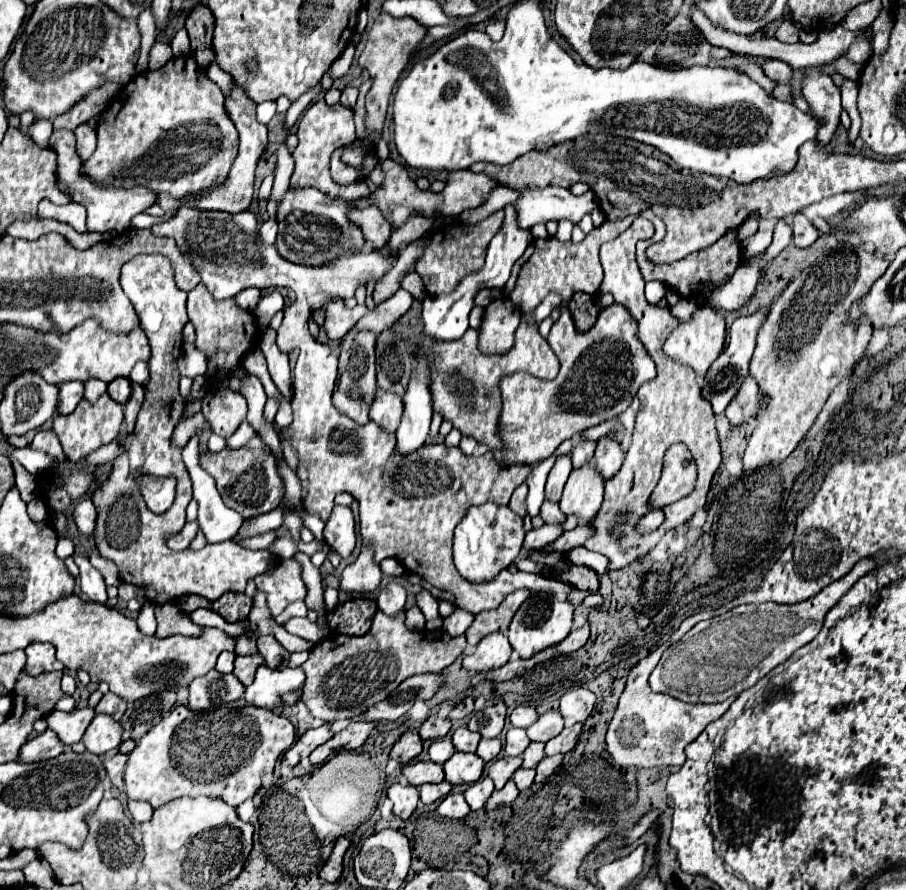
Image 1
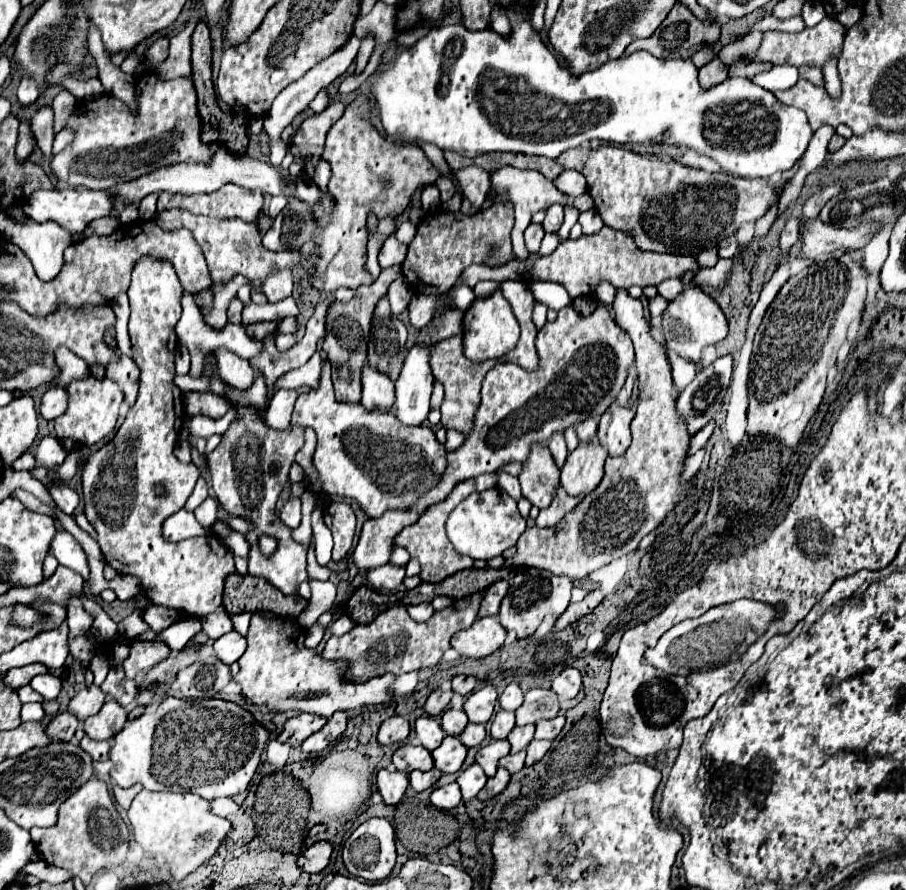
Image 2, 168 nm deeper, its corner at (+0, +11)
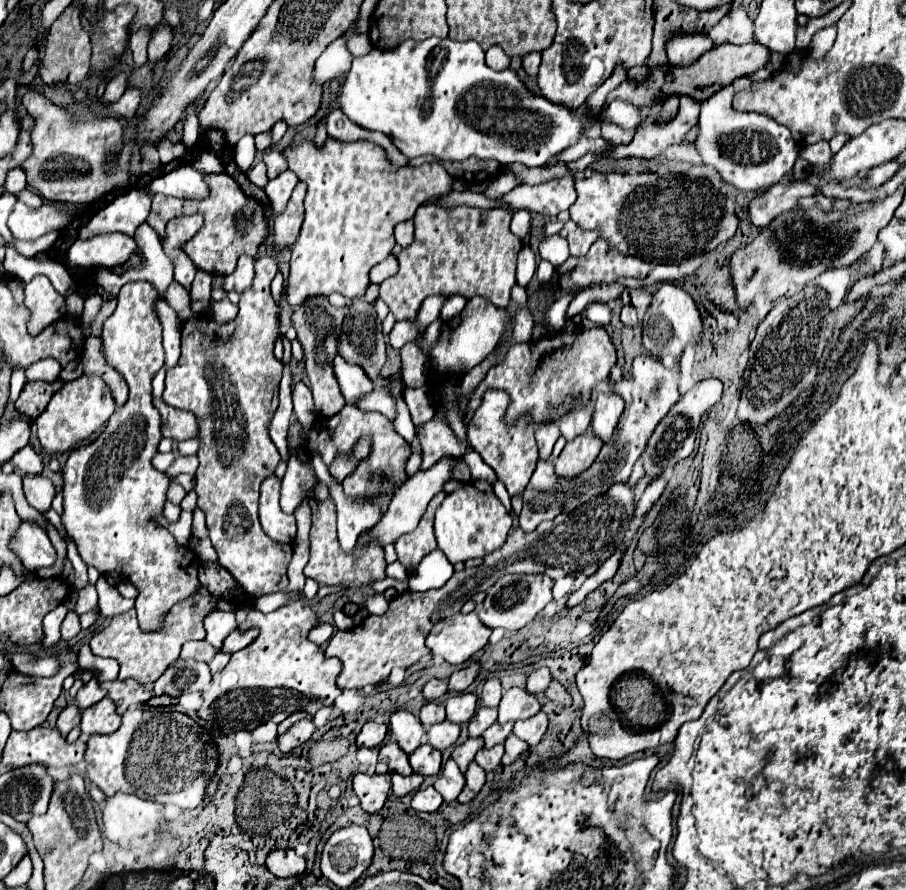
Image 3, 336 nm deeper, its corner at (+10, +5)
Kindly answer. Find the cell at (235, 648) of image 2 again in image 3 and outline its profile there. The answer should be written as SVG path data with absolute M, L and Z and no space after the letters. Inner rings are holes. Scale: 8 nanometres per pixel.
M239 628L233 632L233 634L229 634L225 640L223 640L223 646L221 646L221 652L225 652L225 654L235 654L237 650L241 650L241 648L245 648L247 644L249 644L249 640L255 640L255 630L249 630L249 632L241 632Z

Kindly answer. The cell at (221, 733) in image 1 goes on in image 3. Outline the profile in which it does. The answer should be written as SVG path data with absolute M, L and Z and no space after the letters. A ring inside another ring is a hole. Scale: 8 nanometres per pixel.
M131 708L123 714L117 732L109 736L95 734L87 740L85 760L89 764L89 780L97 784L105 796L125 792L143 800L177 804L191 810L205 802L207 786L219 766L219 748L207 728L199 726L197 718L181 712Z

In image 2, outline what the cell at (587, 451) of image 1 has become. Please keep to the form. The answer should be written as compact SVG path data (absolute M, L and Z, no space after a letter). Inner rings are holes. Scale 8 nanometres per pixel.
M589 418L577 426L577 436L581 442L591 442L597 434L597 418Z

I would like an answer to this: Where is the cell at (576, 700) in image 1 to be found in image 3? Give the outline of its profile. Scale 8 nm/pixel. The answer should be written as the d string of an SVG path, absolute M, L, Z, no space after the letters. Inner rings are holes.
M539 668L537 672L529 674L529 678L527 678L527 690L531 694L545 694L545 690L551 684L551 680L553 680L553 676L551 676L549 668Z

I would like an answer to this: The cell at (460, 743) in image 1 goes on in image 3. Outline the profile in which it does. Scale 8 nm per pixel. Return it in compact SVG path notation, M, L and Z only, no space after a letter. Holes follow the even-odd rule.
M433 702L425 704L425 706L421 708L421 712L419 712L419 720L421 720L421 724L423 724L425 728L443 722L443 720L445 720L445 706L433 704Z

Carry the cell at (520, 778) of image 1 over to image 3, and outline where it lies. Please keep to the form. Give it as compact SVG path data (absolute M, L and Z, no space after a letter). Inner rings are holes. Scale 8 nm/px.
M499 744L499 746L493 746L493 748L483 748L481 752L477 752L477 758L475 762L485 768L487 772L493 772L497 766L501 766L501 758L505 756L505 748Z

